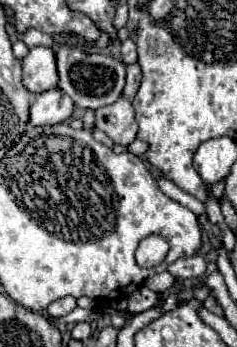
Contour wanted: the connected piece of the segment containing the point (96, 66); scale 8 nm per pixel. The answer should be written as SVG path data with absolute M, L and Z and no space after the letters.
M65 45L55 47L55 61L59 71L57 89L67 93L77 107L85 109L99 109L105 105L115 103L125 87L125 65L113 57L99 55L99 53L83 53L79 49L69 49Z

